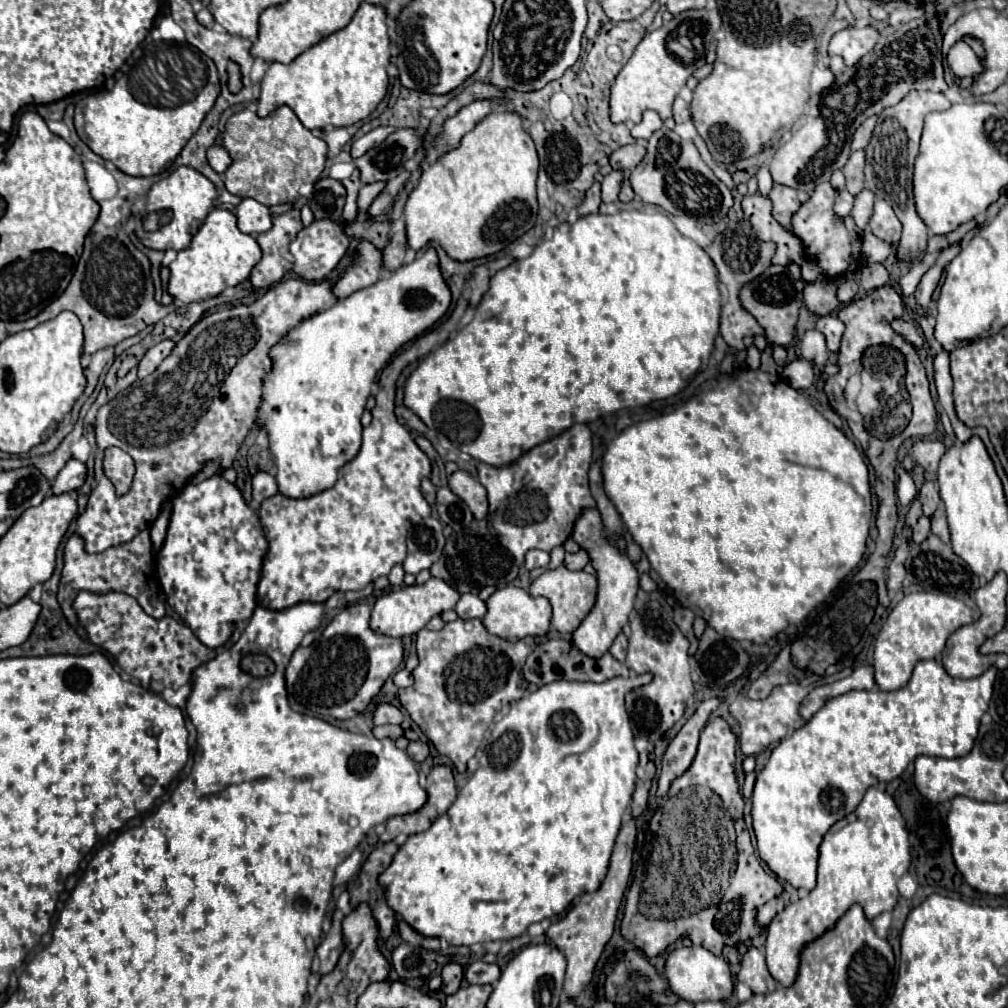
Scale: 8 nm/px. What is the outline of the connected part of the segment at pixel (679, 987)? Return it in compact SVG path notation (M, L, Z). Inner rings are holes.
M677 947L673 953L669 953L665 965L665 977L669 979L669 989L677 997L691 1003L725 1001L733 995L733 977L727 961L701 947Z

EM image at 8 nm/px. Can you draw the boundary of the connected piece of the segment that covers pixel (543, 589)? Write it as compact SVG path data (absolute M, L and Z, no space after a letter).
M557 567L557 569L547 569L543 575L539 575L529 589L531 595L543 595L549 599L553 607L553 617L551 625L559 633L573 633L581 621L587 617L595 603L595 593L597 593L597 579L595 575L589 575L585 571L569 571L567 567Z

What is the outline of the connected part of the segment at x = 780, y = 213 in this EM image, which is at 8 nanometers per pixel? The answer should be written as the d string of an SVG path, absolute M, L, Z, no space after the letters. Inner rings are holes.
M773 185L769 197L773 201L773 217L787 231L791 231L791 217L797 213L797 209L807 199L807 195L805 193L799 193L797 189L785 187L785 185Z

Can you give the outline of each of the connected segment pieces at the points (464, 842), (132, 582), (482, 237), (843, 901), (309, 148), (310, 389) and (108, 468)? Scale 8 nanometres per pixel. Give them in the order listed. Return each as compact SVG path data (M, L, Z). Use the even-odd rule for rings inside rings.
M641 673L633 677L613 677L603 683L553 681L549 685L543 685L529 697L523 697L517 703L513 703L511 711L493 725L491 737L485 741L483 757L479 759L479 769L471 775L467 785L459 791L449 811L437 817L427 831L411 835L395 853L391 865L379 875L381 879L379 883L385 889L389 907L425 937L445 937L453 945L471 945L471 943L519 937L521 933L527 931L531 923L539 923L547 917L555 917L563 913L577 895L597 891L597 885L601 885L609 869L609 857L611 857L617 833L621 829L625 809L631 803L631 795L633 795L635 779L637 779L635 769L639 763L639 753L635 749L629 715L625 711L625 695L633 687L641 687L649 683L651 679L653 679L651 673Z
M149 529L141 531L133 541L125 545L115 545L113 549L105 549L105 553L85 553L85 541L73 533L65 545L65 565L61 571L59 581L59 605L71 625L77 623L77 615L73 609L73 601L79 591L93 591L93 593L107 593L107 591L123 591L139 601L139 605L155 619L165 615L165 593L157 581L155 571L155 553Z
M493 111L461 141L461 147L437 159L433 167L425 167L421 179L405 205L407 241L413 249L423 249L429 243L441 245L451 259L471 261L493 255L505 245L517 241L535 225L537 215L537 183L539 157L535 143L523 127L523 119L513 111Z
M871 787L859 807L825 833L819 847L817 887L807 899L789 903L769 923L765 955L773 979L783 987L793 985L805 945L833 929L851 905L859 903L869 921L883 911L893 911L899 899L897 881L909 871L909 863L911 855L905 819L889 793Z
M279 107L267 117L257 117L253 111L241 111L229 117L223 133L223 147L231 155L231 165L223 173L223 183L229 193L253 197L261 205L295 203L303 183L315 183L327 161L327 145L313 137L301 125L289 107Z
M429 247L413 263L401 265L389 277L379 279L375 285L355 291L347 299L339 299L331 309L315 313L297 329L289 331L283 343L271 349L273 371L265 379L263 403L257 421L269 433L269 447L277 465L279 493L287 497L311 497L329 489L337 481L337 471L351 461L361 447L361 415L377 373L389 363L391 355L433 327L449 309L449 285L437 269L437 251Z
M117 447L107 449L105 459L103 459L103 471L107 479L115 485L115 491L119 497L131 489L133 475L135 475L135 463L125 451Z

